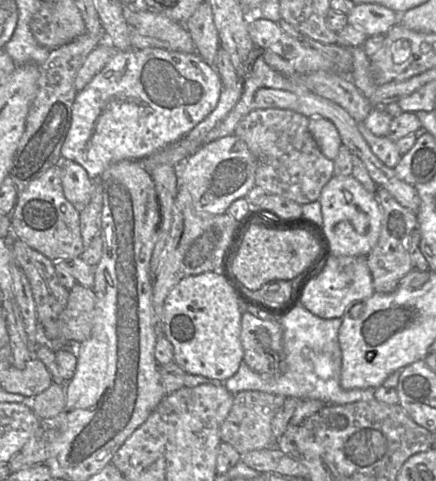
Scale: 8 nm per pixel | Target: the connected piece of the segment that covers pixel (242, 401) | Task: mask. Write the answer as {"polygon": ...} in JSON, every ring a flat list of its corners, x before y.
{"polygon":[[240,391,234,395,232,407,220,427,222,442,232,445,240,454,277,445,272,433,272,420,281,396,261,391]]}

